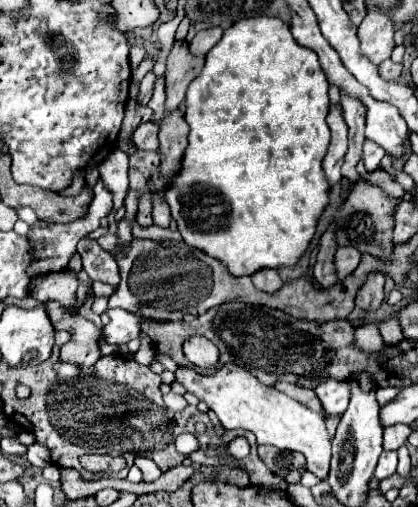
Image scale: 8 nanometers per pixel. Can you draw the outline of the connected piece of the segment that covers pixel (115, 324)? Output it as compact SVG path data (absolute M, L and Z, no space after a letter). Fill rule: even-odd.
M117 308L115 312L111 312L111 322L107 324L107 328L103 328L101 336L111 344L129 342L133 338L139 338L141 324L145 322L153 322L153 320L145 320L145 316L137 316L135 312L125 312Z

